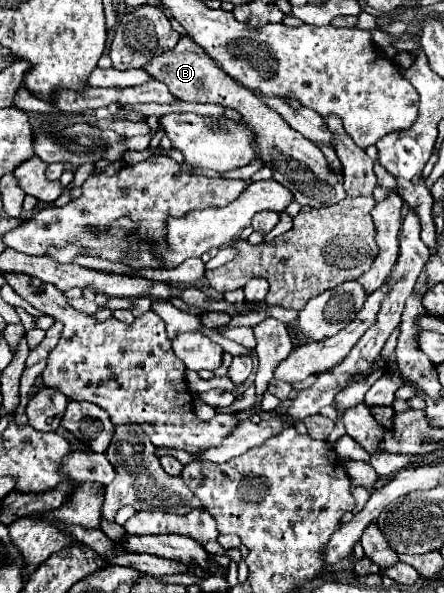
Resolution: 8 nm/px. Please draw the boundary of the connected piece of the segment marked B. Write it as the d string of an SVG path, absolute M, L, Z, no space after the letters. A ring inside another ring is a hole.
M183 35L177 47L159 55L157 59L151 59L151 63L147 63L143 69L149 71L157 81L163 81L181 101L217 103L225 109L239 111L243 121L255 133L261 161L273 169L273 179L285 185L297 203L309 207L325 207L335 205L345 197L343 179L331 171L321 149L307 137L299 135L299 131L291 131L291 127L283 123L283 117L275 115L275 111L271 111L271 107L267 107L267 103L263 103L253 91L241 83L235 83L235 79L231 79L231 75L227 75L189 35Z

